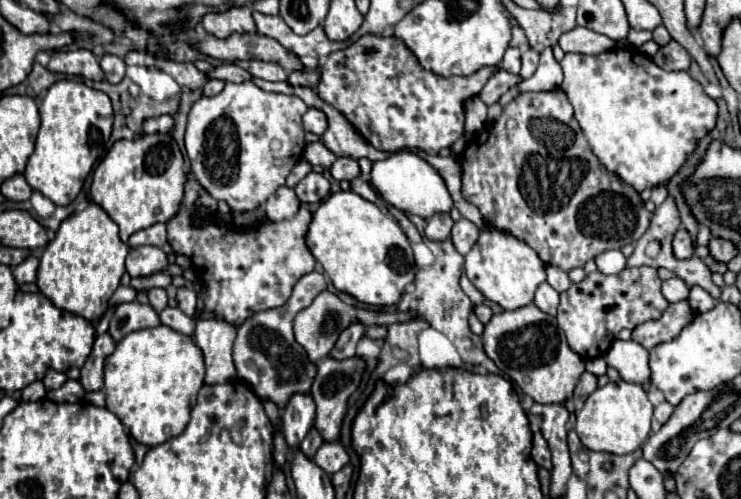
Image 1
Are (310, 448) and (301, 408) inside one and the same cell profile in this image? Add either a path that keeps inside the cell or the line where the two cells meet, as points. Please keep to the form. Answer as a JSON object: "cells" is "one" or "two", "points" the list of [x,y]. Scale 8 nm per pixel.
{"cells":"two","points":[[298,448],[298,446],[305,440],[306,434],[309,434],[309,431],[314,426]]}

